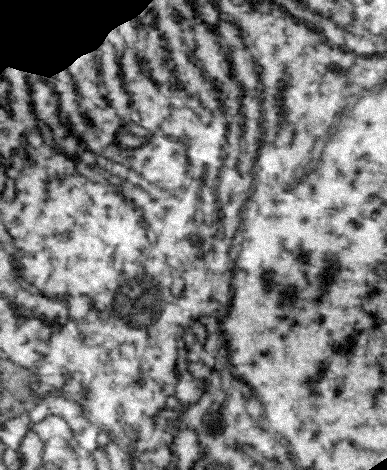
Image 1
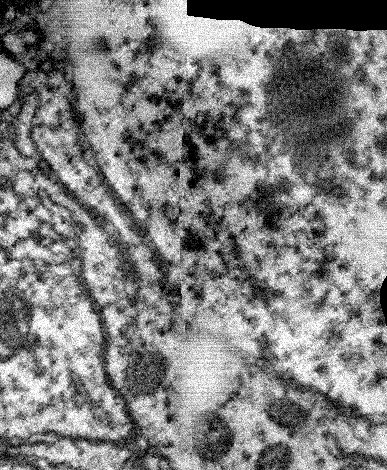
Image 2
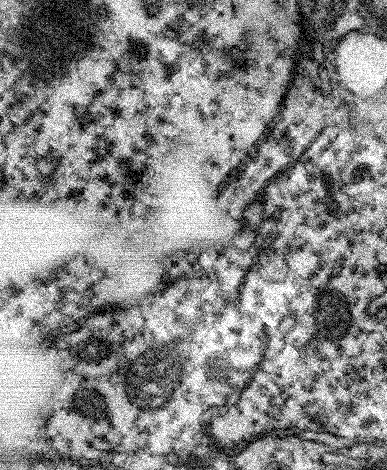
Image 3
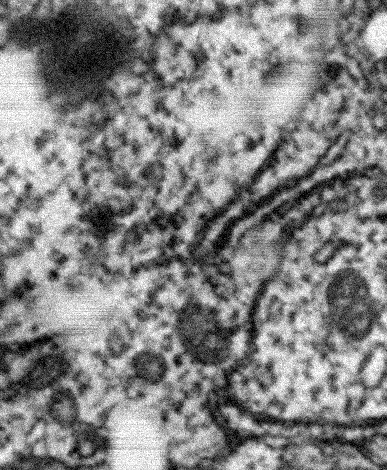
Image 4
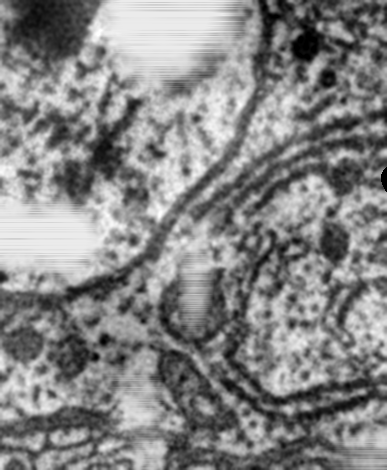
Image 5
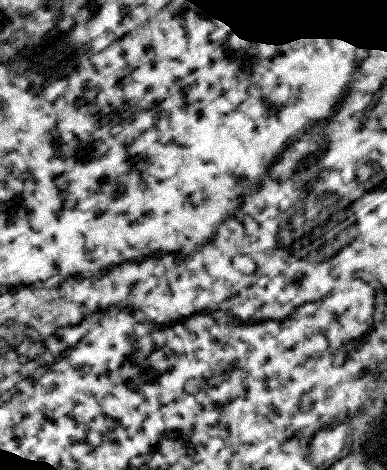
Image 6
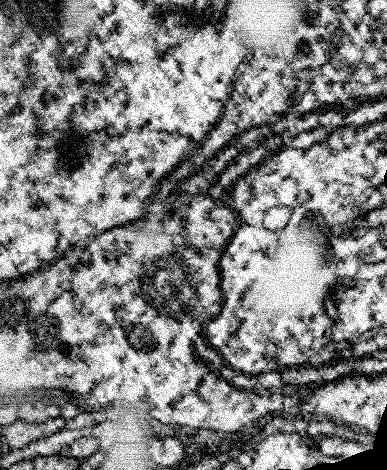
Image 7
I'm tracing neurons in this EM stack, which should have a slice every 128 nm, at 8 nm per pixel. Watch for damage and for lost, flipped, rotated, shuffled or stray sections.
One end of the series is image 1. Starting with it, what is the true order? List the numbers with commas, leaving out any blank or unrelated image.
1, 5, 7, 4, 2, 3, 6

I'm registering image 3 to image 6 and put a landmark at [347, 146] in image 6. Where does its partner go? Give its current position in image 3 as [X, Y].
[73, 376]

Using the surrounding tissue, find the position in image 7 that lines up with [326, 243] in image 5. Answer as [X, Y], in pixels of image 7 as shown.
[302, 216]

